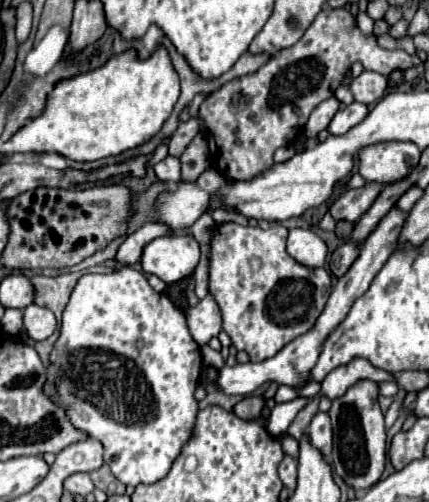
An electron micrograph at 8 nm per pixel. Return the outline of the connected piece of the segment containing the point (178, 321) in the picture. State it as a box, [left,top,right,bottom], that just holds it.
[45,266,201,486]

